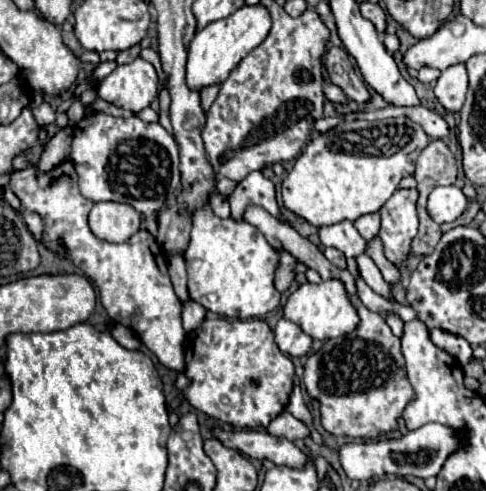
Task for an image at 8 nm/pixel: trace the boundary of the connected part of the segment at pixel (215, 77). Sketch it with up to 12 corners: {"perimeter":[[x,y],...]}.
{"perimeter":[[263,3],[197,31],[187,83],[223,83],[271,29]]}

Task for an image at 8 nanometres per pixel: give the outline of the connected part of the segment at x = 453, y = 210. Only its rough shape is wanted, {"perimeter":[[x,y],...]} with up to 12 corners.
{"perimeter":[[455,185],[435,187],[427,213],[435,223],[455,221],[467,197]]}

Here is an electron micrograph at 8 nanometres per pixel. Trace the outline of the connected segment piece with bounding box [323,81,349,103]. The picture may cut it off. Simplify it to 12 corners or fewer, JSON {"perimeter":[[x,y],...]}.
{"perimeter":[[325,81],[325,97],[329,101],[347,103],[339,87]]}

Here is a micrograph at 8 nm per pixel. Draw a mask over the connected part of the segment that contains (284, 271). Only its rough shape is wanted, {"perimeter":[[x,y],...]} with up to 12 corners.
{"perimeter":[[279,249],[275,287],[283,293],[295,279],[297,259]]}

